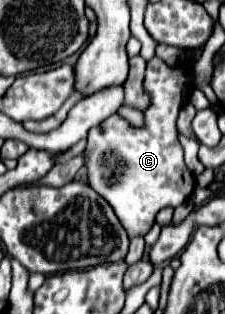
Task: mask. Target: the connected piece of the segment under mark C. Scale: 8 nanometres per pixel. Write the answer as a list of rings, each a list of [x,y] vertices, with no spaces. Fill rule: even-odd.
[[[153,57],[147,63],[143,87],[151,95],[151,103],[143,111],[145,125],[133,127],[115,113],[97,127],[91,127],[85,149],[87,183],[113,207],[129,239],[147,235],[159,209],[185,203],[195,189],[193,173],[183,163],[183,147],[175,127],[179,109],[195,87],[195,71],[185,65],[171,67],[163,59]],[[111,161],[119,161],[123,167],[108,167]]]

